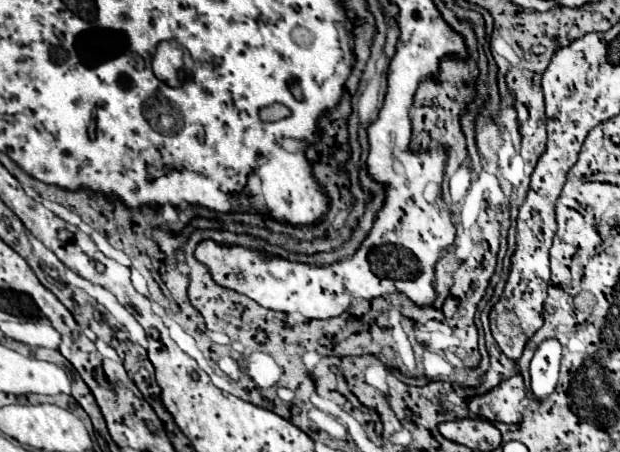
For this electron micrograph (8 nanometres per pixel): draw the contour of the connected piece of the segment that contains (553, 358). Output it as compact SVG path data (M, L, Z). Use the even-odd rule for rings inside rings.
M545 339L543 343L539 343L529 365L531 383L557 383L559 363L561 343L557 339Z

